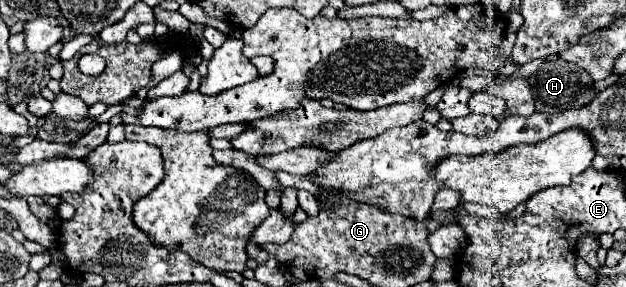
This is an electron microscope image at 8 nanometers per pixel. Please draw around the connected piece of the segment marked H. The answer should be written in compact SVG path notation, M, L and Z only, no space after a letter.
M550 58L528 78L528 82L532 86L532 96L536 100L536 112L544 112L544 114L556 114L562 110L582 108L596 96L594 86L592 86L594 80L582 68L578 68L576 64L564 62L562 58Z

